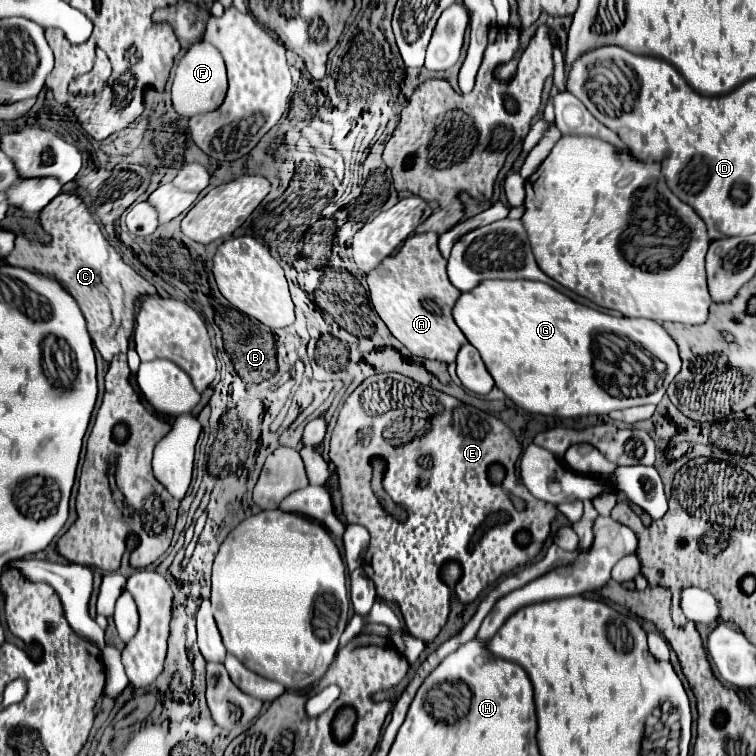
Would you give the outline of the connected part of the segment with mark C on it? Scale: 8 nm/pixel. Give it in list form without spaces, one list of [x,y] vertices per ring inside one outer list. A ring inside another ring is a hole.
[[[61,192],[61,196],[57,196],[57,200],[49,204],[49,208],[43,208],[39,212],[39,222],[45,228],[45,232],[51,234],[53,238],[51,244],[39,244],[23,236],[17,236],[15,250],[5,258],[5,262],[35,274],[49,276],[57,280],[63,288],[67,288],[67,292],[77,300],[87,320],[87,328],[93,338],[93,344],[101,352],[103,360],[111,362],[113,356],[127,352],[129,338],[133,334],[133,324],[135,324],[135,300],[145,294],[155,294],[157,292],[155,286],[149,284],[141,274],[137,274],[131,266],[123,262],[123,258],[115,252],[115,248],[105,240],[99,224],[93,220],[93,216],[89,214],[87,206],[79,196]],[[107,282],[119,282],[125,290],[125,318],[115,338],[103,338],[103,332],[113,324],[111,308],[105,296]]]

